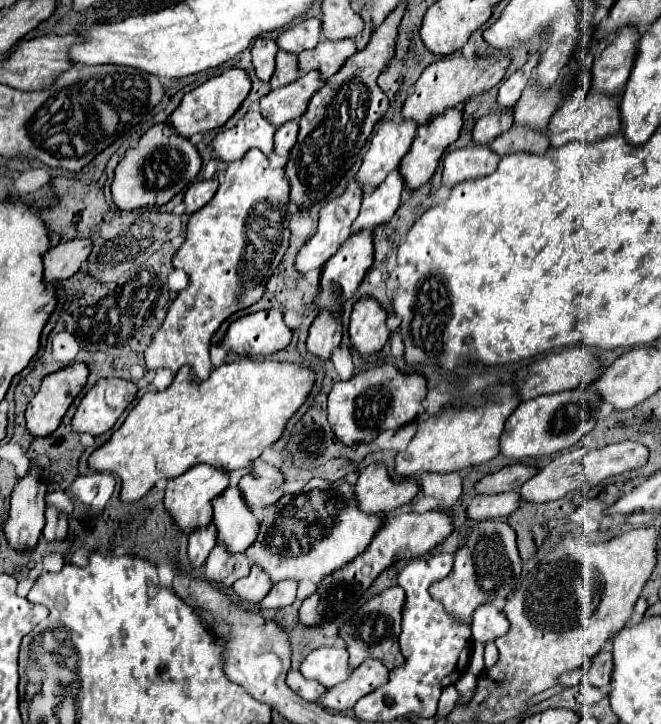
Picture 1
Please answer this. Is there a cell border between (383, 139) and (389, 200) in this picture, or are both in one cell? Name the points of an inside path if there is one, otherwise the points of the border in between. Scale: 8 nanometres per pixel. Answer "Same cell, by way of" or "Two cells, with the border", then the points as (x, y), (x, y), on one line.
Two cells, with the border (365, 195), (372, 193), (376, 188), (378, 188), (378, 186), (384, 181), (384, 178), (387, 177), (387, 175), (393, 169), (398, 168)

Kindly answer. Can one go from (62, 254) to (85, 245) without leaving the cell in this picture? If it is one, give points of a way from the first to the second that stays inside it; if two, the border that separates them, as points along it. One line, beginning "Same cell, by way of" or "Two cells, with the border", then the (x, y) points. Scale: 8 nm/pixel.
Same cell, by way of (73, 248)

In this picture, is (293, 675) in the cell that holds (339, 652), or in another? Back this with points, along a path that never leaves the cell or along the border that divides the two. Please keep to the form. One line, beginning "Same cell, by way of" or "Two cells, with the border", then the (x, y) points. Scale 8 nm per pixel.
Two cells, with the border (298, 669), (303, 674), (303, 677), (306, 677), (310, 680), (315, 680), (317, 681), (317, 683), (324, 685), (326, 688)

